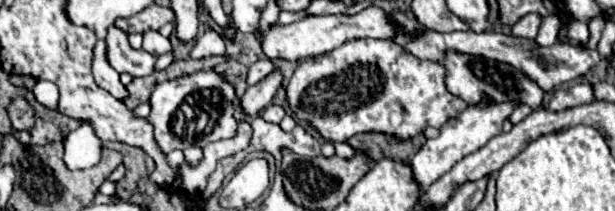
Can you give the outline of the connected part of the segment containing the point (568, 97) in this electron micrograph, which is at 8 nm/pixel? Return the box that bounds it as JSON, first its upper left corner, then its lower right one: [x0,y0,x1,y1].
[548,83,594,111]

